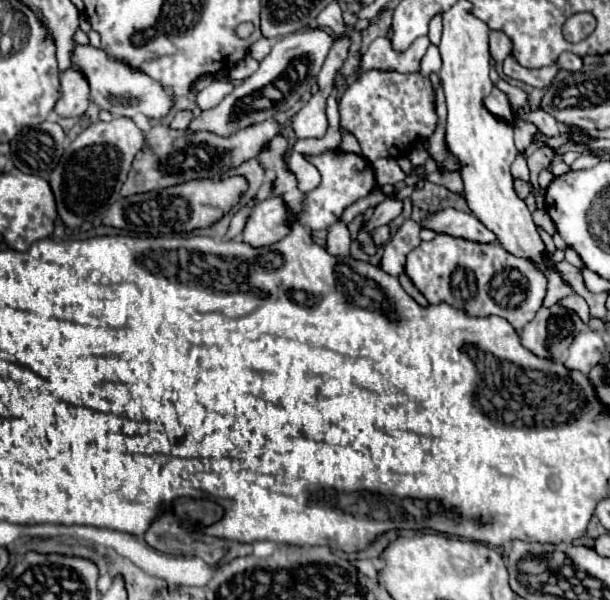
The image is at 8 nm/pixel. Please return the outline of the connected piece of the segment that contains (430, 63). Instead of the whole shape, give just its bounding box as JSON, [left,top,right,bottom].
[420,46,442,78]

